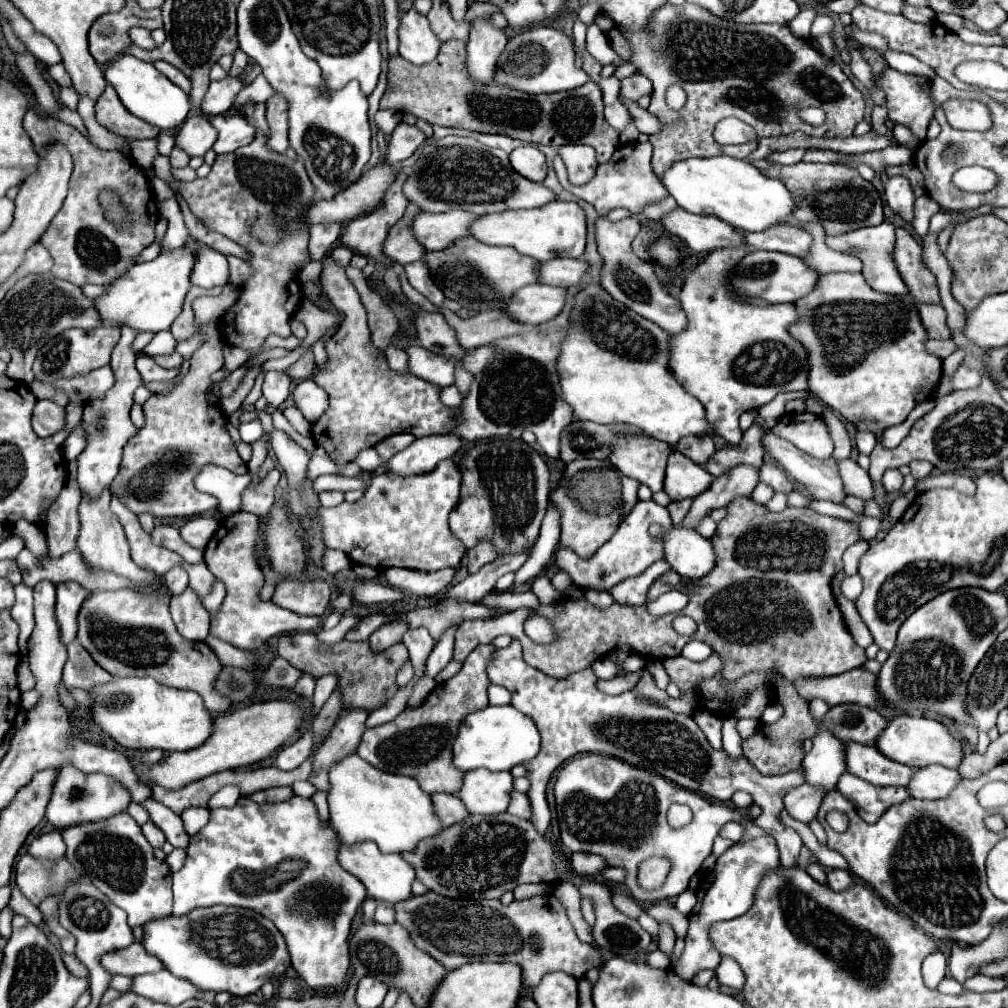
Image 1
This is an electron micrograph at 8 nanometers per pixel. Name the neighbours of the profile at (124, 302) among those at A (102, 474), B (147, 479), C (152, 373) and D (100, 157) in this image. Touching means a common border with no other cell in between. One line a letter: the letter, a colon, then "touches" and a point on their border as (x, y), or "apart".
A: touches (130, 328)
B: touches (181, 307)
C: apart
D: touches (119, 276)

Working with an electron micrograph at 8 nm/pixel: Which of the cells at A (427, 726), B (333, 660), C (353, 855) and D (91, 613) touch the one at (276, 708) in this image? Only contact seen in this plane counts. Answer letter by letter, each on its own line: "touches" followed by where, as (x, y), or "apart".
A: apart
B: apart
C: apart
D: touches (222, 713)

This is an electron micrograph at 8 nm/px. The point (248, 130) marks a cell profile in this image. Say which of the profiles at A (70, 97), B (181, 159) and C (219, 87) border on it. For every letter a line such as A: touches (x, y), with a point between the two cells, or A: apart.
A: apart
B: apart
C: touches (220, 114)

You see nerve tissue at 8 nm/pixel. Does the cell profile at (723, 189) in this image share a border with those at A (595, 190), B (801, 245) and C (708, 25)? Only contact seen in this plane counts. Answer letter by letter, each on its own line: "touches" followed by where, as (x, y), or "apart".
A: touches (663, 186)
B: touches (767, 228)
C: touches (702, 157)

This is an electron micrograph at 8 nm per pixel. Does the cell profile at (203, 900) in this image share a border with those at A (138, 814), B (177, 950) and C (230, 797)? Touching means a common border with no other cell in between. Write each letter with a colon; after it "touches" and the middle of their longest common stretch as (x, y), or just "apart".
A: apart
B: touches (246, 908)
C: touches (227, 806)

